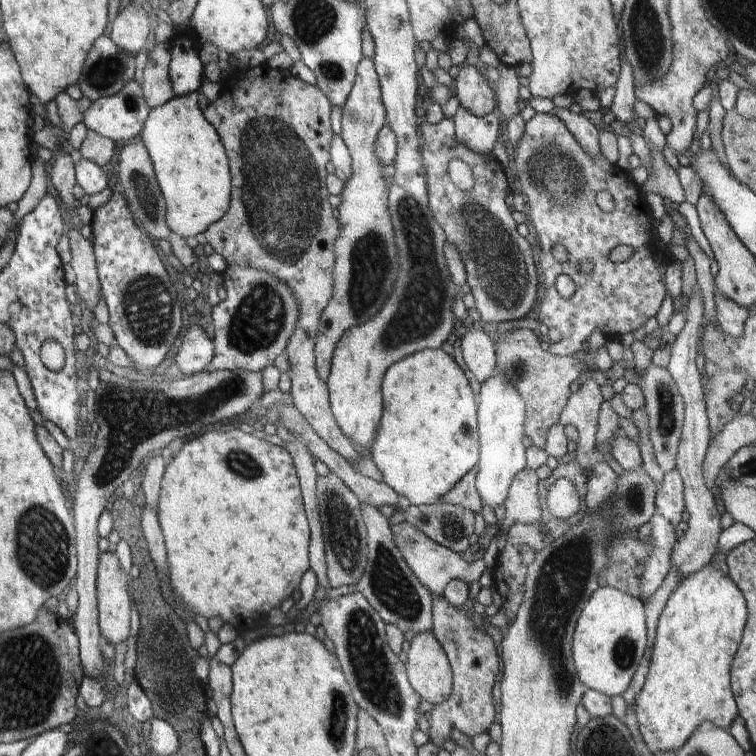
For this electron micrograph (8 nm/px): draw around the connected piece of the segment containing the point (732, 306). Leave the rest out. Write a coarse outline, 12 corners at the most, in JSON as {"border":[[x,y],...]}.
{"border":[[714,288],[718,325],[732,338],[743,336],[747,308]]}

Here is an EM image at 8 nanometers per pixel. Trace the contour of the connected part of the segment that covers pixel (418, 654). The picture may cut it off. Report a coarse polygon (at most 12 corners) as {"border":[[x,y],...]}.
{"border":[[430,631],[404,659],[412,689],[432,705],[450,698],[453,673]]}

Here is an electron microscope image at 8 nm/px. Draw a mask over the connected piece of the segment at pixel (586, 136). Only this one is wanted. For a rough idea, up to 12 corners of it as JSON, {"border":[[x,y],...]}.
{"border":[[568,109],[553,113],[587,156],[599,156],[594,124]]}

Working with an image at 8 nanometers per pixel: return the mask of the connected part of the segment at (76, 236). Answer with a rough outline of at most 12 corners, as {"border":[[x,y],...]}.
{"border":[[66,228],[77,297],[92,311],[101,290],[94,246]]}

